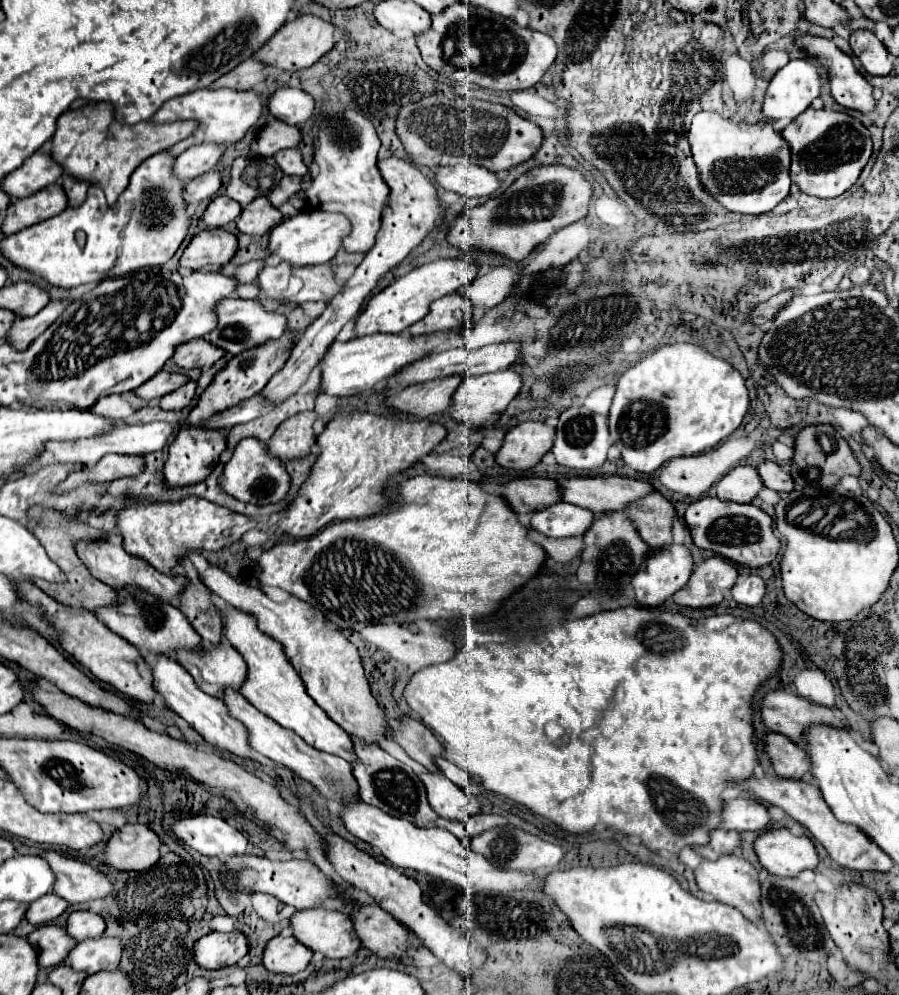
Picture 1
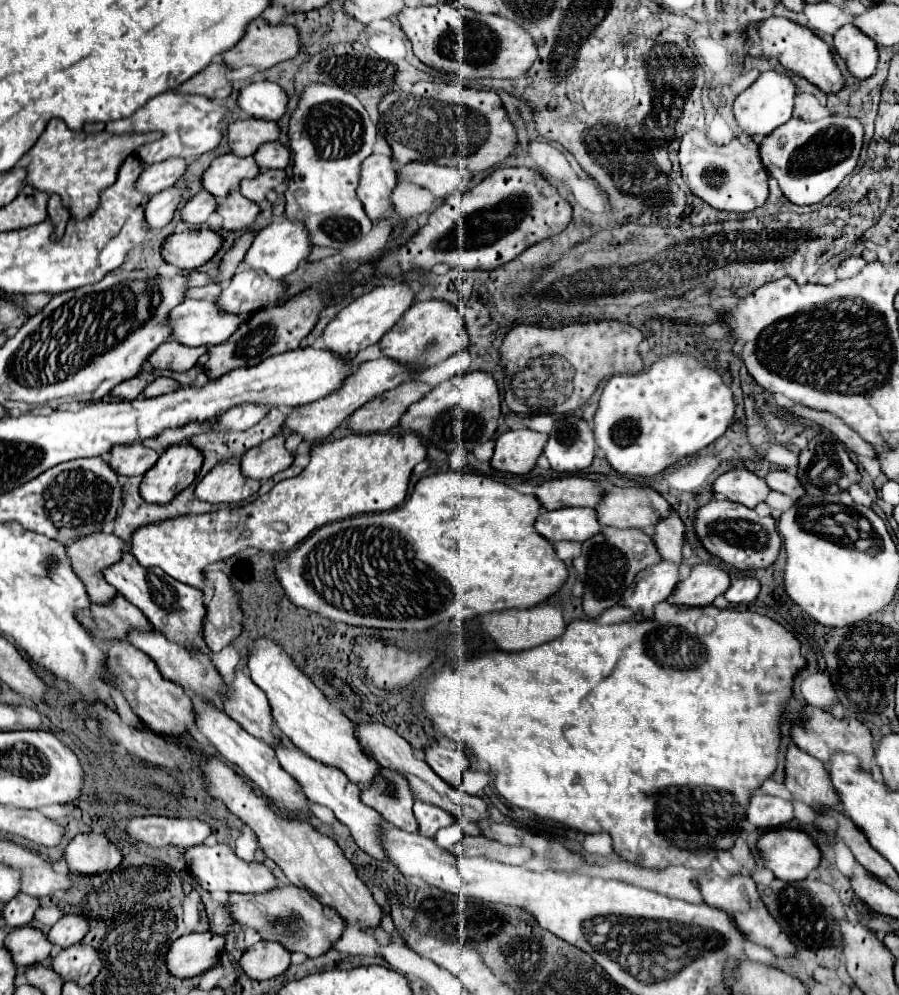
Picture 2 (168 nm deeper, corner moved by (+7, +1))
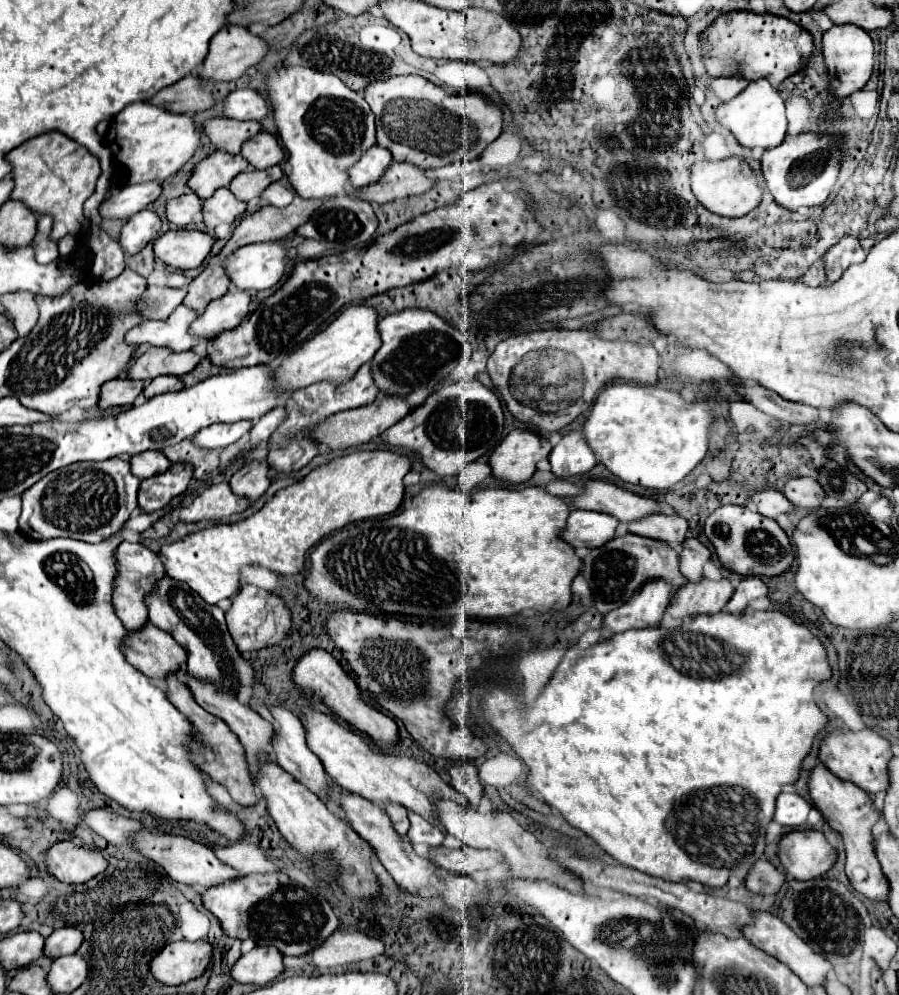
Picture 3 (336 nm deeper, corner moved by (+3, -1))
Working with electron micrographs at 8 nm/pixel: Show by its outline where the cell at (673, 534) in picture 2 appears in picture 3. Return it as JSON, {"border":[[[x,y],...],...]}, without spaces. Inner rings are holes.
{"border":[[[687,537],[679,549],[679,569],[687,581],[703,579],[703,565],[711,559],[709,549],[695,537]]]}

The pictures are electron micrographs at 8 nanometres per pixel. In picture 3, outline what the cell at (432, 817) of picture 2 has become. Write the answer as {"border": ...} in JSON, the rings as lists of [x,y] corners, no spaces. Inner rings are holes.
{"border":[[[409,813],[409,821],[411,821],[411,829],[409,829],[407,837],[411,839],[413,845],[417,845],[417,843],[427,843],[427,845],[435,845],[435,847],[443,845],[445,831],[439,825],[427,821],[425,817],[419,817],[417,813]]]}

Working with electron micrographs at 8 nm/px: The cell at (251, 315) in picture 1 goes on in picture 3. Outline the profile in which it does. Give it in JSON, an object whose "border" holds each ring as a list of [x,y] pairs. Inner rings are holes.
{"border":[[[179,305],[165,321],[143,321],[127,333],[127,343],[131,345],[155,345],[169,347],[173,351],[189,351],[201,345],[205,339],[189,333],[191,321],[199,317],[199,311]]]}

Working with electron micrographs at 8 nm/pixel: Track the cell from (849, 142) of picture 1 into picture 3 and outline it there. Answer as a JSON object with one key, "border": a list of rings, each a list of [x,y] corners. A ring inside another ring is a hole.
{"border":[[[799,133],[789,135],[775,149],[763,153],[763,177],[765,183],[777,201],[777,205],[797,211],[799,207],[823,205],[839,177],[843,163],[843,137],[841,135],[823,135],[823,133]]]}

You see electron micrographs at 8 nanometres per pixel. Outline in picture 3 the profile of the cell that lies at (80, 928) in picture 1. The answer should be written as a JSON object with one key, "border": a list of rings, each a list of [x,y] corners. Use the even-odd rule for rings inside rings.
{"border":[[[61,927],[55,929],[47,941],[45,941],[45,955],[51,959],[63,957],[63,955],[71,955],[75,953],[83,943],[83,933],[79,933],[79,929],[75,927]]]}

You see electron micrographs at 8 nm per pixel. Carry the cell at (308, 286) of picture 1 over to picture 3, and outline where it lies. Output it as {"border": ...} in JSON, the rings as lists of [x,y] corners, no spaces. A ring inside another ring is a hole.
{"border":[[[235,289],[225,293],[223,297],[211,301],[207,309],[193,321],[191,333],[201,335],[205,339],[213,339],[221,331],[237,327],[251,311],[253,295],[245,289]]]}

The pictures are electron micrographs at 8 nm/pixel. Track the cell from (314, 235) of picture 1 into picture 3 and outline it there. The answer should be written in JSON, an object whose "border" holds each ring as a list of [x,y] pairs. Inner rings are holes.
{"border":[[[265,241],[237,249],[227,259],[227,269],[233,285],[247,291],[261,291],[281,281],[285,273],[285,261],[287,261],[285,243]]]}

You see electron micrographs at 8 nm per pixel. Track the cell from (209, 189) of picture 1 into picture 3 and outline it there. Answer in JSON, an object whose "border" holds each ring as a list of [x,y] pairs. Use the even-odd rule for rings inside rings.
{"border":[[[143,209],[135,213],[121,231],[121,245],[127,253],[139,253],[149,241],[155,241],[161,231],[161,217],[155,209]]]}

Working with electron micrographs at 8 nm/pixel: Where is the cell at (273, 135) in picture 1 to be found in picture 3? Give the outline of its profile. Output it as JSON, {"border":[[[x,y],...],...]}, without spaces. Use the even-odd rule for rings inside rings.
{"border":[[[209,119],[205,121],[205,133],[217,149],[223,149],[231,155],[239,155],[243,141],[251,139],[255,133],[265,131],[261,123],[255,121],[237,121],[237,119]]]}

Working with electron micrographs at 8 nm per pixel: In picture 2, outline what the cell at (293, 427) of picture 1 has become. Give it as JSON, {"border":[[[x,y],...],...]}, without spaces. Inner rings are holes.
{"border":[[[277,433],[257,447],[251,447],[241,457],[243,477],[255,481],[267,481],[275,473],[287,469],[293,463],[293,455],[285,449],[287,435]]]}

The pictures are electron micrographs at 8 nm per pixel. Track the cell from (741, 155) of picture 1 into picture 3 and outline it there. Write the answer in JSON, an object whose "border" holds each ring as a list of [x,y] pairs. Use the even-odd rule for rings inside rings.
{"border":[[[727,157],[719,161],[697,161],[691,167],[691,189],[699,203],[721,217],[743,217],[761,203],[761,189],[757,185],[755,173],[745,159]]]}

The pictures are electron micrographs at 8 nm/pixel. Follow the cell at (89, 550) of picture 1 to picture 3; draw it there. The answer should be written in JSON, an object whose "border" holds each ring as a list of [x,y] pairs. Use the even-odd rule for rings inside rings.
{"border":[[[163,577],[147,595],[147,609],[149,621],[173,635],[173,639],[187,651],[187,671],[191,675],[215,681],[231,691],[235,691],[237,685],[253,683],[253,669],[237,651],[225,625],[225,613],[217,605],[205,603],[193,589],[187,589],[187,585],[183,585],[181,581]]]}

